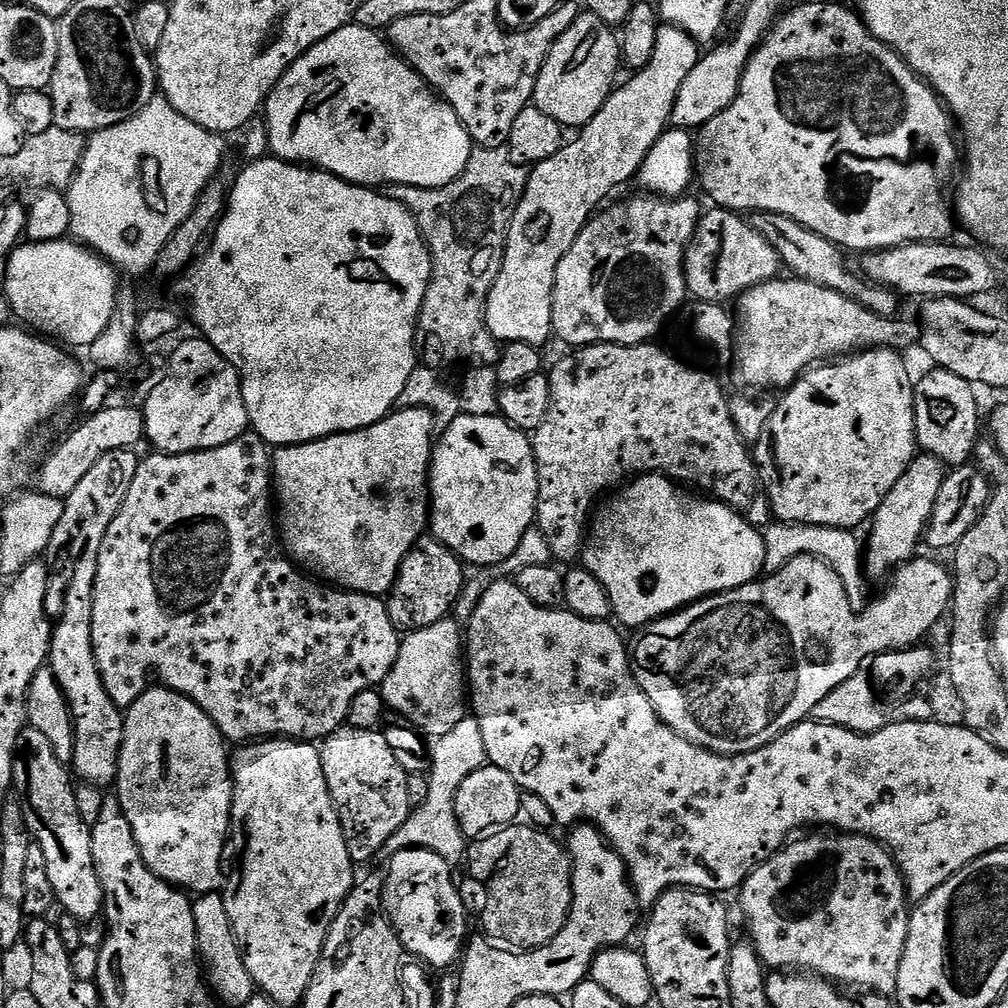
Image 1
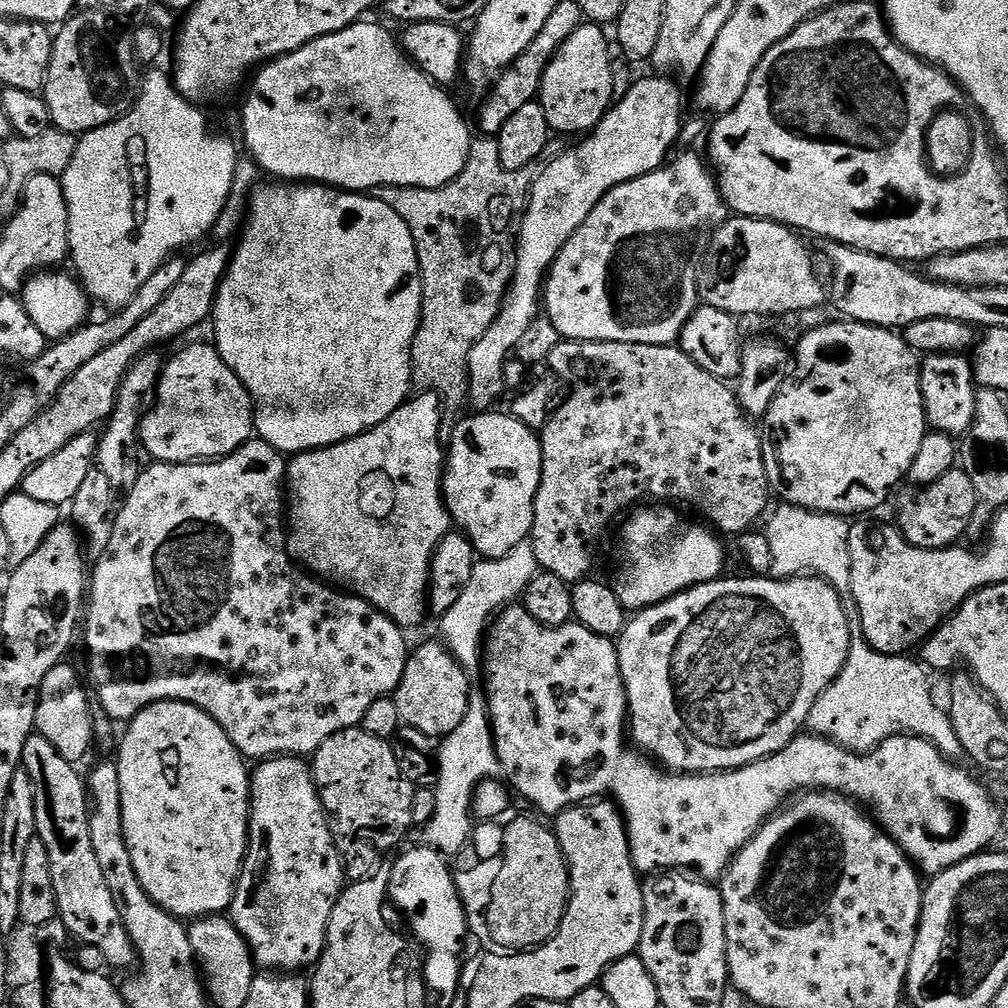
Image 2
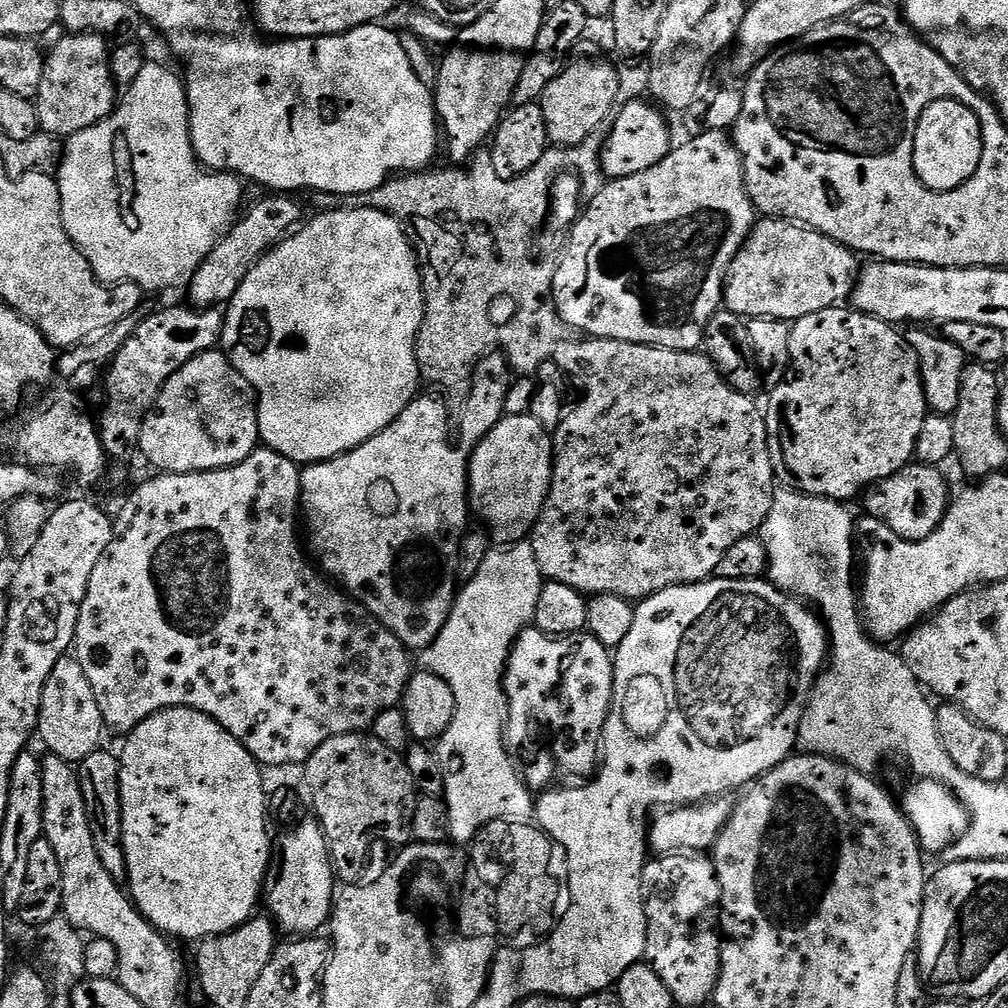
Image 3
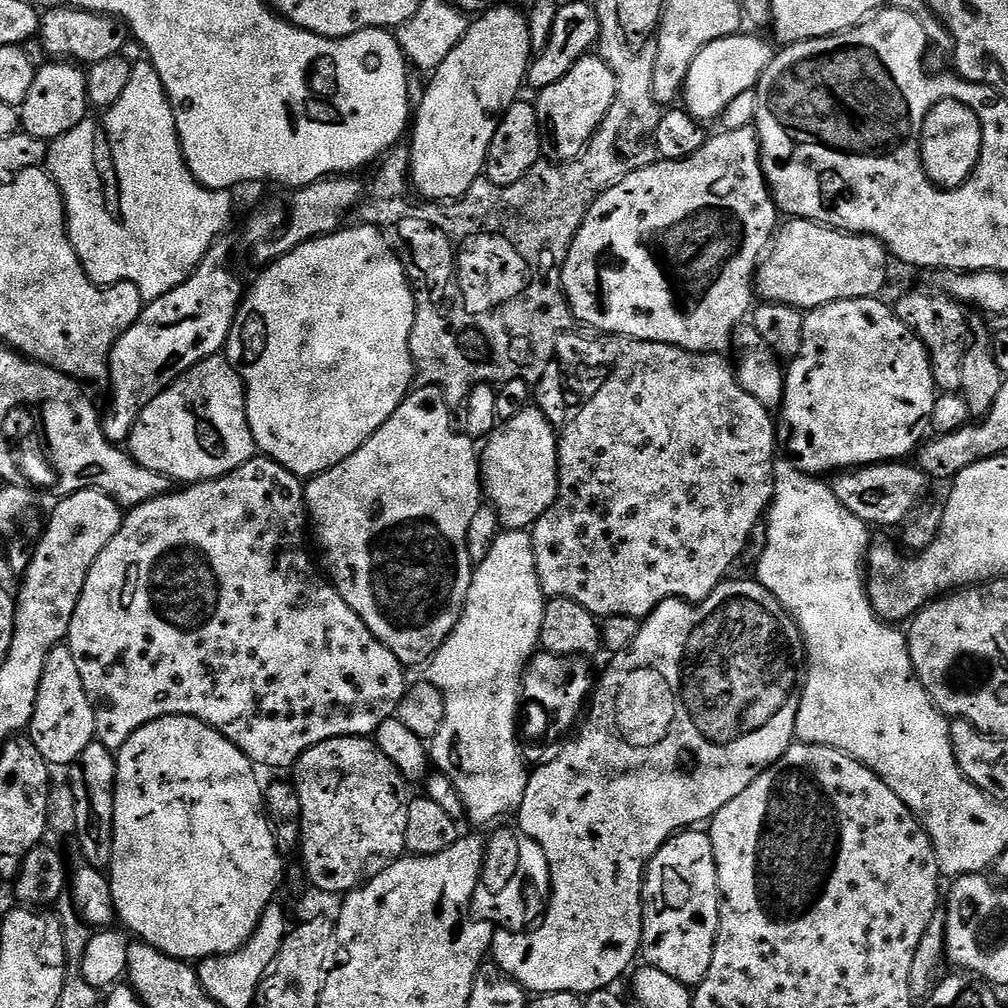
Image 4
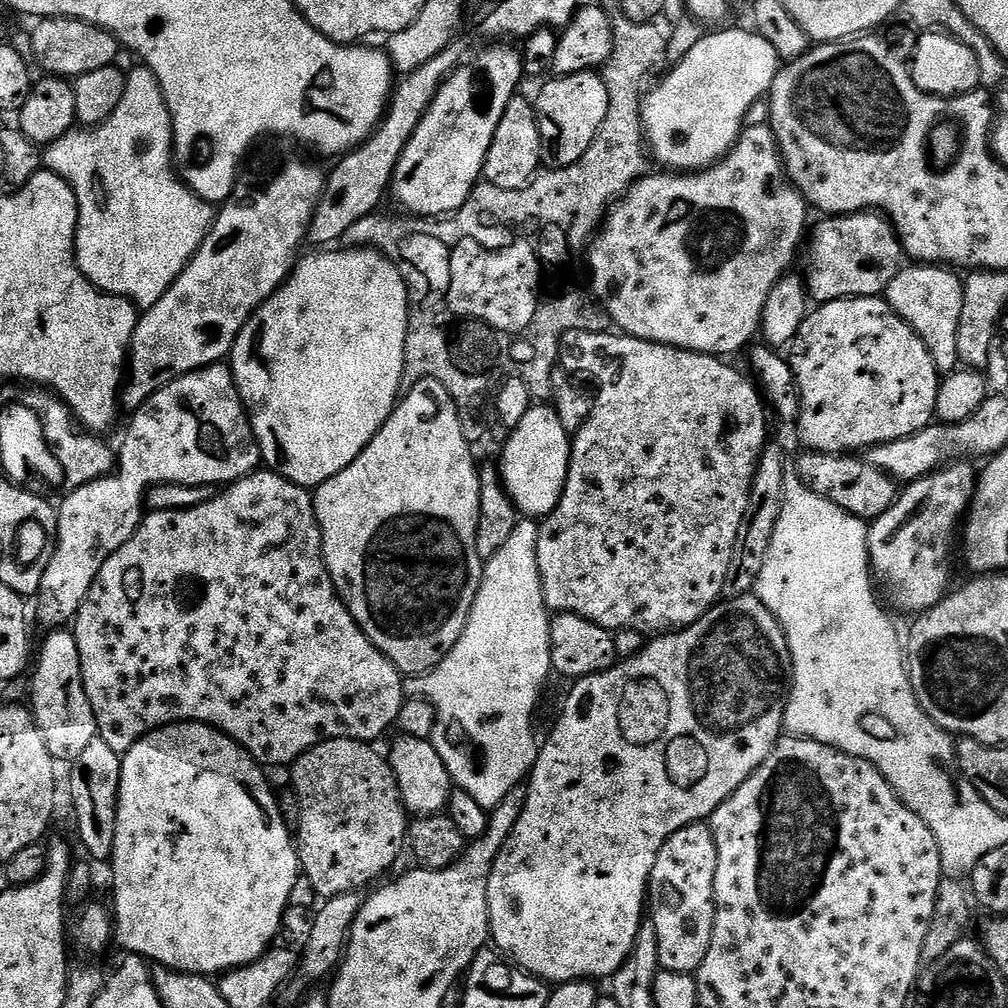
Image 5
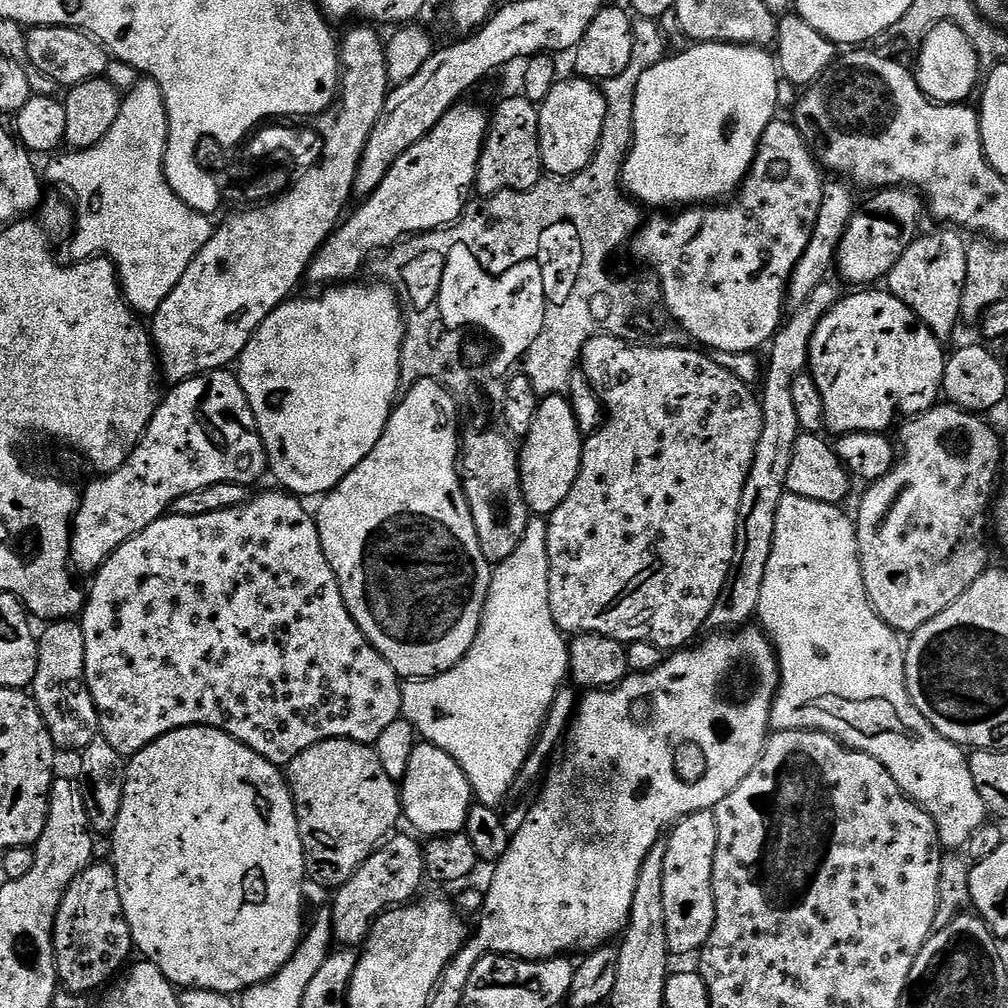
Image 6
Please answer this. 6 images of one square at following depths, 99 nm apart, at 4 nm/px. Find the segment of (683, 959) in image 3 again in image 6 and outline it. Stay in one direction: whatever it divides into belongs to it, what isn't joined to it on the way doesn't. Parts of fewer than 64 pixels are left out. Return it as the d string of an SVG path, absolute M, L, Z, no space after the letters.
M695 812L684 817L667 833L666 863L662 866L662 906L666 909L666 942L669 953L699 953L714 930L716 907L712 875L714 874L714 854L718 850L718 826L712 812Z

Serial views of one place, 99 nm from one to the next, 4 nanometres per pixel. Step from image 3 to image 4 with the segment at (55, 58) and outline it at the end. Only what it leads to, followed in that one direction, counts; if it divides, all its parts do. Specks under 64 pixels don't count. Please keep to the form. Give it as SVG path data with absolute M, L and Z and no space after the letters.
M48 62L36 70L34 86L26 94L26 102L19 105L20 128L34 138L49 142L74 130L83 120L89 119L88 78L83 67L72 62Z

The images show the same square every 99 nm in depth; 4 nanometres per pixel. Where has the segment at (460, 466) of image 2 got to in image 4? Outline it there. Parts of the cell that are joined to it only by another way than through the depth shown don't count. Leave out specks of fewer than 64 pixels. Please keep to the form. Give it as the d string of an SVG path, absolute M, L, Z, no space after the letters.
M529 406L522 414L503 421L485 444L488 445L482 448L479 458L482 492L487 503L495 508L505 529L531 529L550 510L560 489L557 429L540 408Z

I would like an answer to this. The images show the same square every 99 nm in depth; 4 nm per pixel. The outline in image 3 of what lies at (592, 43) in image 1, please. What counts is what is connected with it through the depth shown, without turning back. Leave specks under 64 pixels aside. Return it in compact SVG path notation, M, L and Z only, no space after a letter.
M592 56L575 60L562 69L558 78L550 82L550 86L546 86L544 95L538 101L542 114L546 114L549 145L557 148L573 148L575 144L586 142L590 134L601 131L617 107L616 95L619 94L620 88L622 92L622 81L617 65L595 60Z

